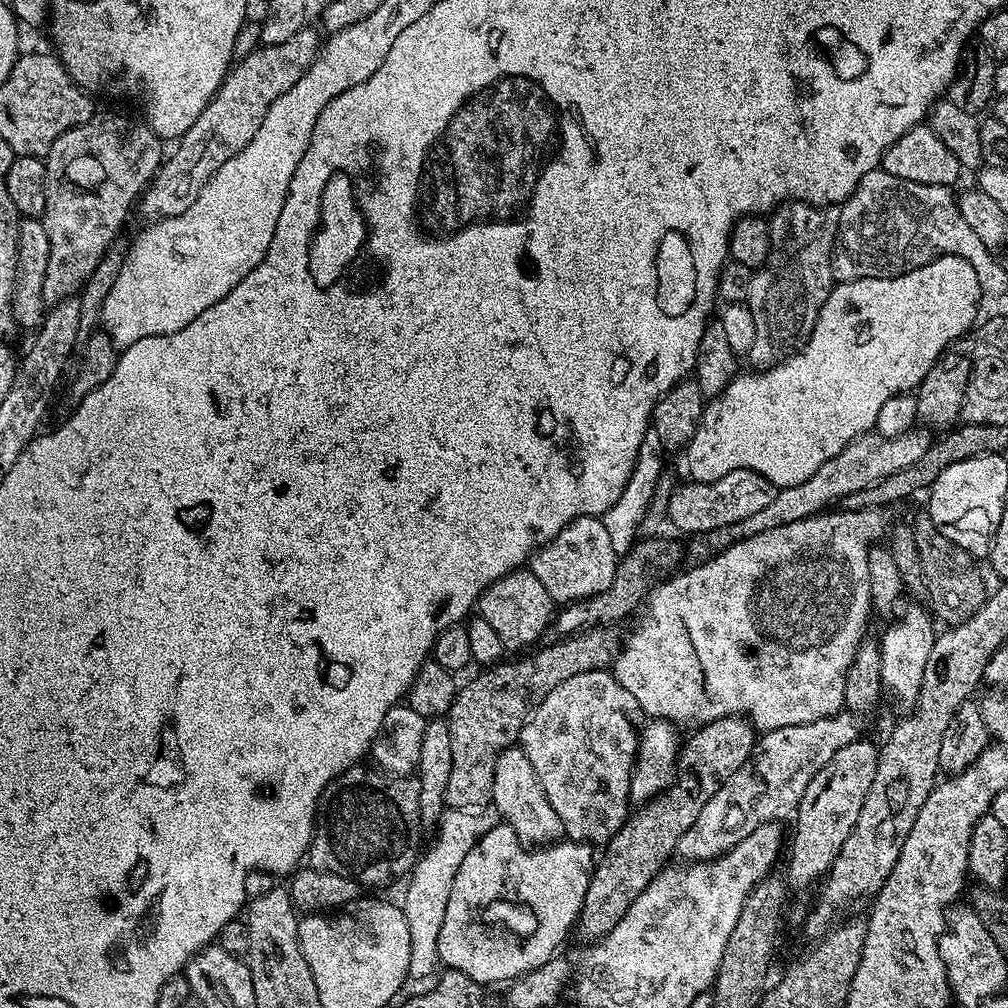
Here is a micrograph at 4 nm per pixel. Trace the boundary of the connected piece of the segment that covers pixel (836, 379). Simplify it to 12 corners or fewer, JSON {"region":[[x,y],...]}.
{"region":[[974,266],[837,283],[686,449],[798,486],[977,323]]}

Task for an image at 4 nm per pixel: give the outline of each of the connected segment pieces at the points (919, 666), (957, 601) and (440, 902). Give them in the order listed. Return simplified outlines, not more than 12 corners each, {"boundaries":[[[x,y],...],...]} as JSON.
{"boundaries":[[[906,604],[878,640],[880,682],[894,699],[920,698],[938,628]],[[927,514],[910,527],[927,603],[948,626],[986,599],[977,557]],[[491,806],[448,808],[402,900],[409,977],[441,963],[455,875],[498,823]]]}

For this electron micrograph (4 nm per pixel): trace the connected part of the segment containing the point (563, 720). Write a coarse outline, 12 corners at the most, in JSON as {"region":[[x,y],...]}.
{"region":[[608,670],[554,686],[520,732],[571,839],[630,815],[635,698]]}

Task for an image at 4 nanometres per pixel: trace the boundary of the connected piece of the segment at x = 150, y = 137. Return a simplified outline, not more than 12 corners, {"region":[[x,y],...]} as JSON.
{"region":[[94,114],[50,146],[49,305],[73,299],[166,152]]}

